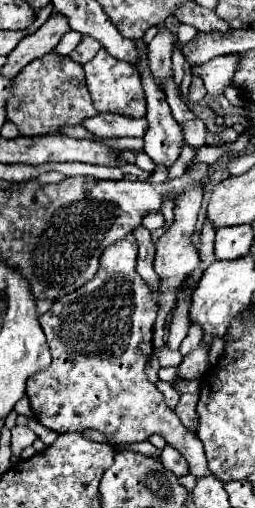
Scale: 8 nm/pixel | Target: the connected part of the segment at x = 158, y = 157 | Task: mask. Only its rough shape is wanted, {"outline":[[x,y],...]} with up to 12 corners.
{"outline":[[146,45],[138,67],[148,101],[144,153],[172,167],[184,147],[166,95],[148,69]]}

